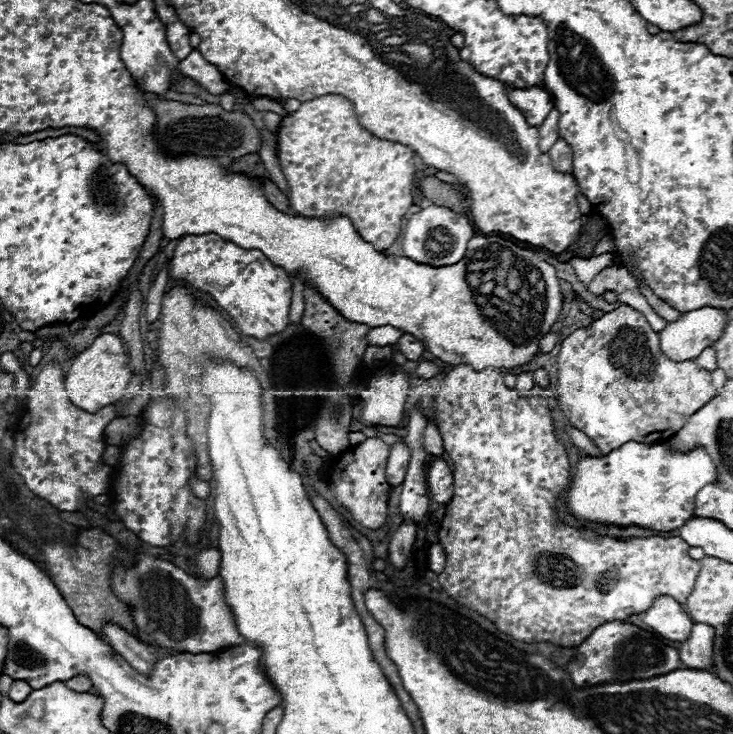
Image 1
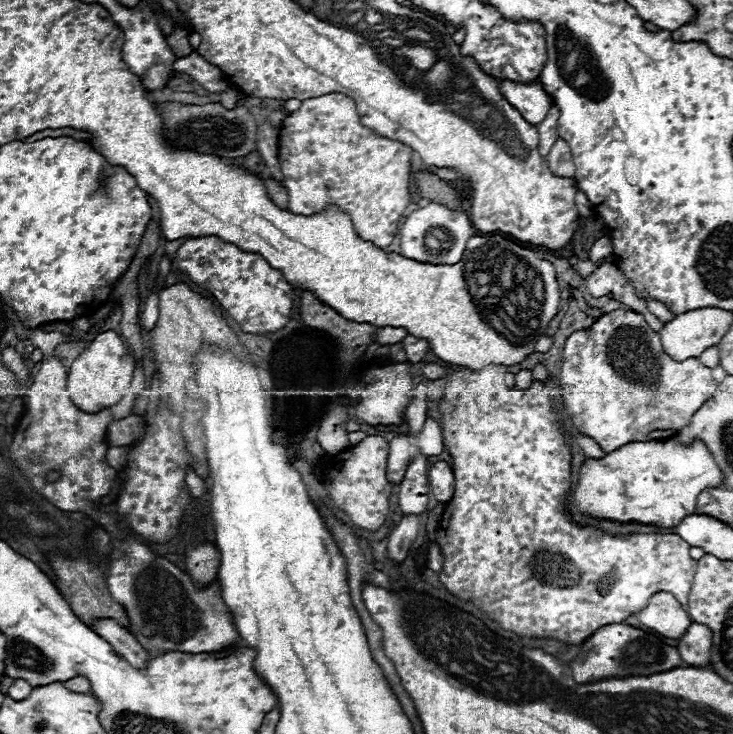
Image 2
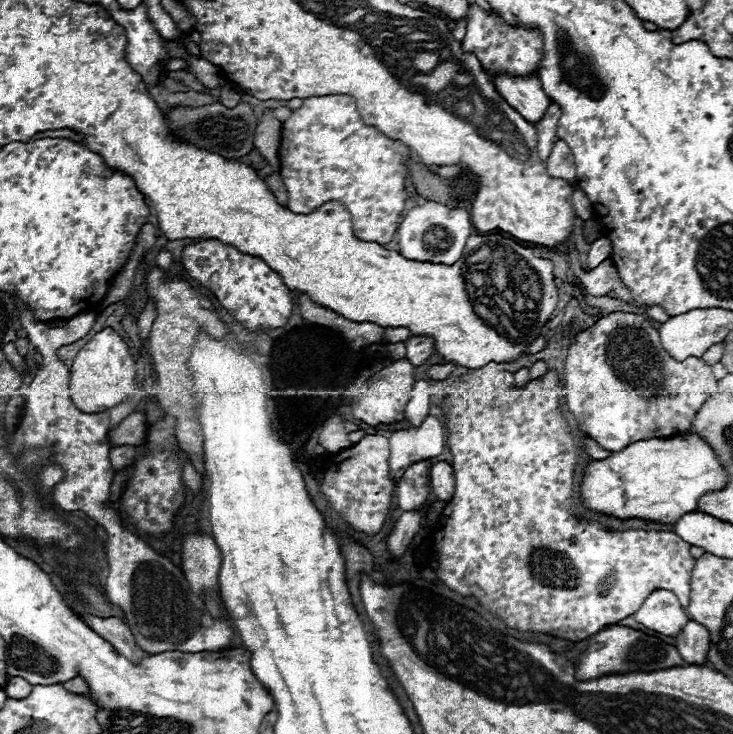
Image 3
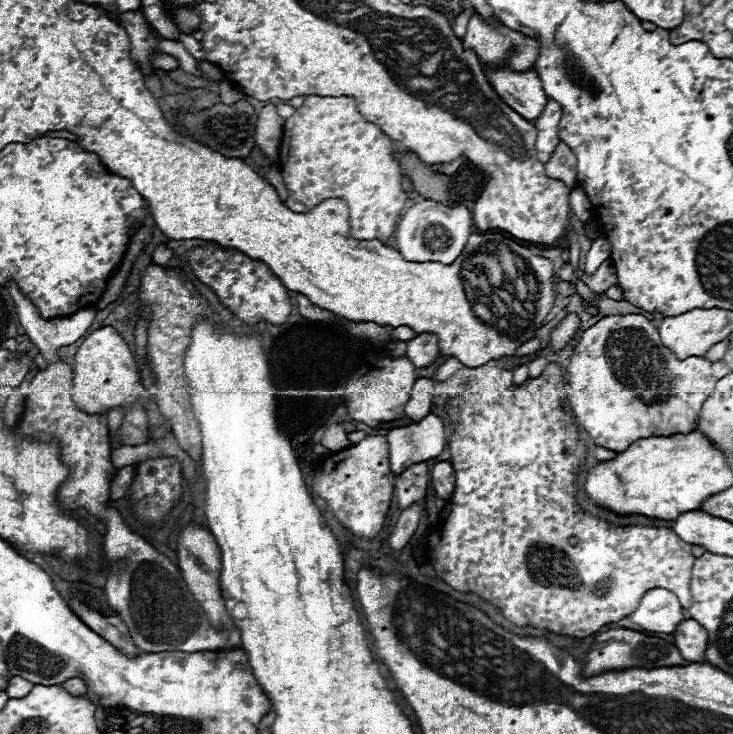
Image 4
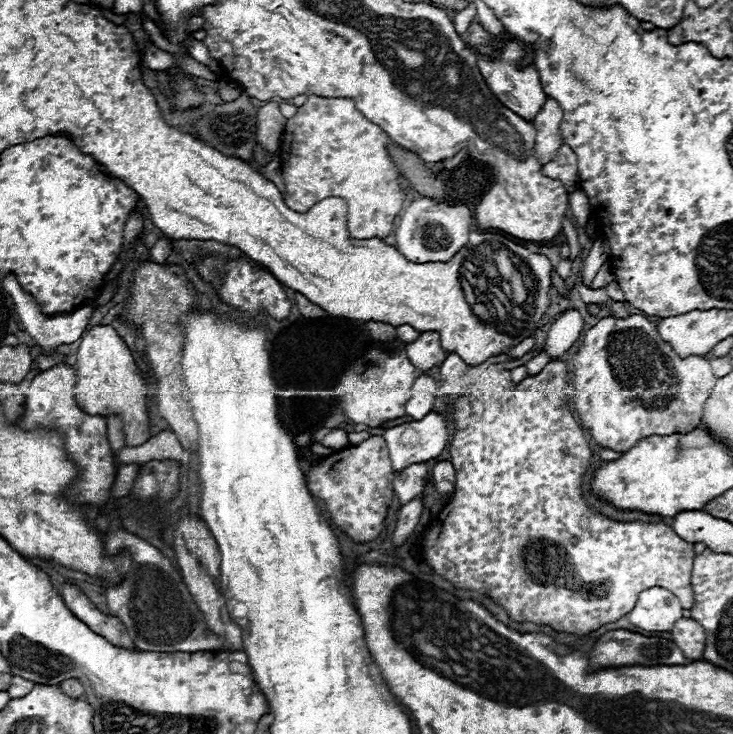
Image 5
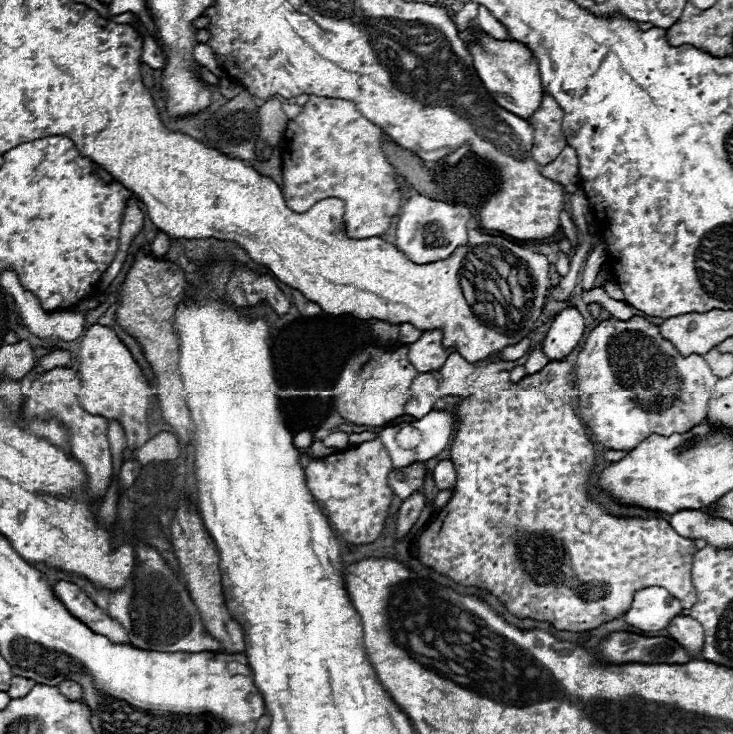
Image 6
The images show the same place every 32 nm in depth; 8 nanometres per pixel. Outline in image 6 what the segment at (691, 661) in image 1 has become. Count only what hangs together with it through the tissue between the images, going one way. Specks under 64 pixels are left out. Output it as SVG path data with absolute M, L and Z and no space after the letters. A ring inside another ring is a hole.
M674 616L668 624L668 634L678 640L694 658L698 658L704 644L704 628L690 616Z

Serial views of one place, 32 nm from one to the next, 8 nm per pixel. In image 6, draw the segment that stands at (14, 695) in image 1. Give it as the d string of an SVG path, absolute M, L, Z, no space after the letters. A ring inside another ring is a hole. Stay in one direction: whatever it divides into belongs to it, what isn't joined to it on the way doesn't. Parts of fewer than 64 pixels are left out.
M14 676L14 678L12 678L12 684L10 684L8 694L10 694L10 698L22 698L22 696L26 696L26 694L32 690L32 686L34 686L34 684L36 684L36 682L34 682L34 680L30 680L30 678Z

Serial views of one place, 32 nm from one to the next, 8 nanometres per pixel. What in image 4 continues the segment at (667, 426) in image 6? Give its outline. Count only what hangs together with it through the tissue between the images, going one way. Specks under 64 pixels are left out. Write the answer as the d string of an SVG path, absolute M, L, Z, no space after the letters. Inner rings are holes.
M642 314L606 316L592 328L584 330L578 338L566 374L568 404L578 426L586 430L598 446L614 452L624 452L640 438L692 432L696 428L702 404L716 388L716 378L712 374L710 362L700 356L678 360L674 352L670 352L670 348L662 344L658 328Z

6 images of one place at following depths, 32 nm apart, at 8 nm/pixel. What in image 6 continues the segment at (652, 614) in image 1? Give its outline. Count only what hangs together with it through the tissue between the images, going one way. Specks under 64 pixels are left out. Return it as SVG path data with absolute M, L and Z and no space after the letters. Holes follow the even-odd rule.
M650 586L634 594L632 606L624 612L624 620L640 630L662 630L670 624L672 616L682 614L682 604L668 590Z

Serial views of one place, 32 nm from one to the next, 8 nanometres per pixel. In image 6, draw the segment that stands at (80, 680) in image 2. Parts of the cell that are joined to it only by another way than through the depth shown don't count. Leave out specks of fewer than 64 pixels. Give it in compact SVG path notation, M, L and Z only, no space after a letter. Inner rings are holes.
M64 680L62 684L58 684L58 688L68 700L80 700L82 698L82 688L72 680Z

